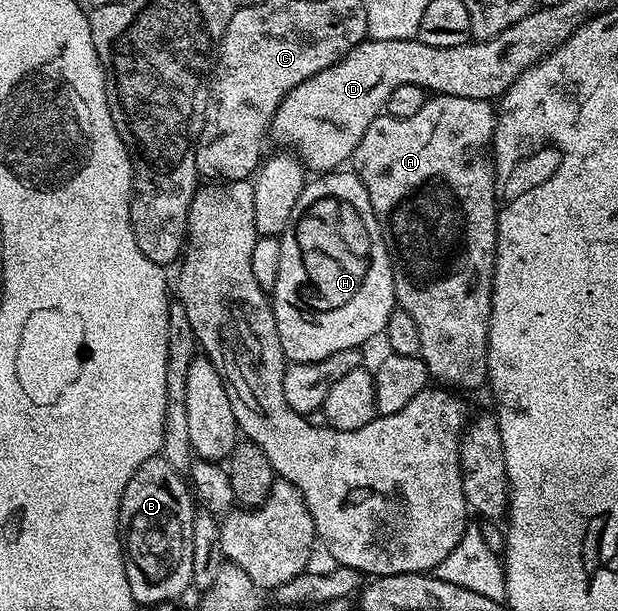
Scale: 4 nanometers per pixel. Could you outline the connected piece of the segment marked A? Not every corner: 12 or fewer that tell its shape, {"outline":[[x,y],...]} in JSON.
{"outline":[[433,94],[350,160],[429,376],[483,388],[497,108]]}

